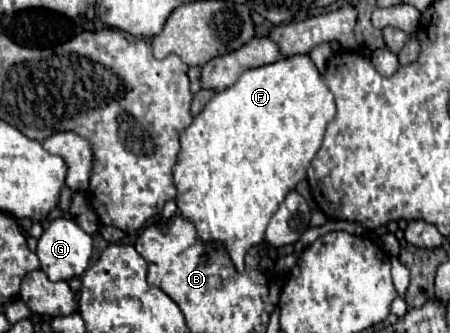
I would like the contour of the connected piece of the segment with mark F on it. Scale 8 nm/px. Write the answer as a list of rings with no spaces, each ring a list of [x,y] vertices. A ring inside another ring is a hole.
[[[309,54],[251,68],[227,90],[217,92],[181,136],[181,156],[175,166],[179,214],[195,222],[201,240],[223,242],[237,270],[243,270],[247,250],[265,238],[269,218],[289,190],[305,180],[307,168],[321,148],[325,126],[333,120],[335,100]]]

